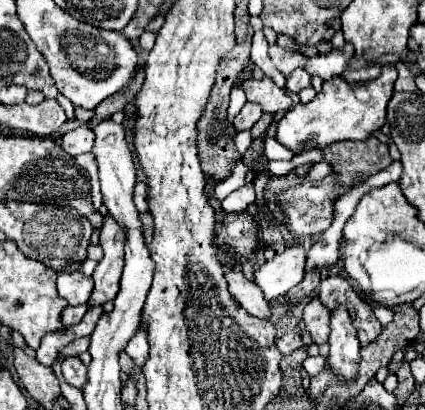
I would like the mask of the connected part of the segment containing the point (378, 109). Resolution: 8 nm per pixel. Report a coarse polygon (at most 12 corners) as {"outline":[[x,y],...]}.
{"outline":[[394,66],[370,82],[326,80],[276,126],[302,154],[366,140],[386,122]]}

